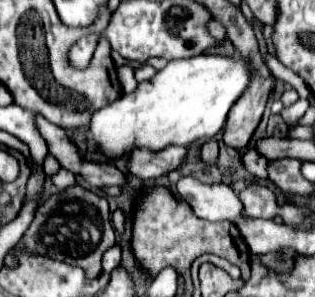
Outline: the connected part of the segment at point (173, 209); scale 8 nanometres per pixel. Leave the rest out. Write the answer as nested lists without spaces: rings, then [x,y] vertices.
[[[155,187],[147,191],[147,195],[137,201],[135,215],[133,215],[133,253],[141,267],[145,267],[153,277],[167,265],[181,271],[187,279],[187,269],[195,261],[195,257],[203,253],[215,253],[219,257],[225,257],[229,263],[237,265],[241,269],[241,281],[249,279],[251,265],[249,265],[249,247],[243,241],[239,229],[227,221],[223,223],[211,223],[205,219],[199,219],[193,209],[185,203],[173,197],[167,189]]]

